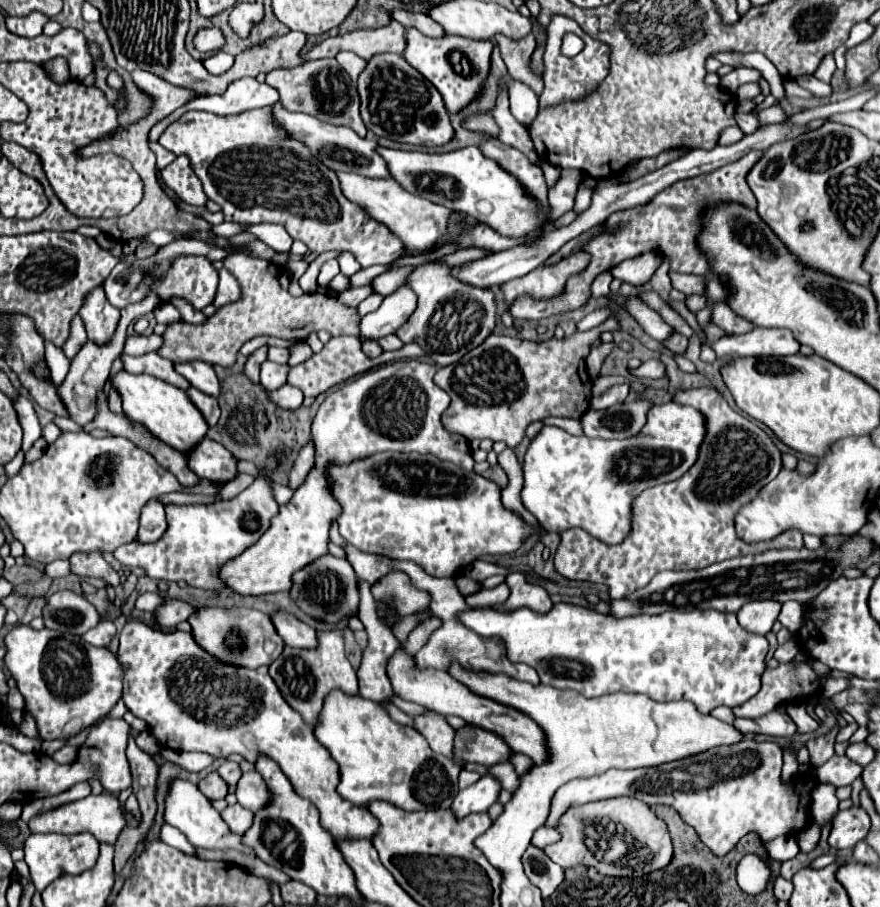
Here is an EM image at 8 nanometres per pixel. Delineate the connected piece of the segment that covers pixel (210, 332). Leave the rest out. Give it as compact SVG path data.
M235 253L229 255L225 261L225 269L235 275L239 281L243 295L237 303L221 307L213 317L207 319L205 325L191 325L191 323L173 323L165 331L165 343L159 349L163 357L167 357L173 363L183 361L205 361L211 365L231 367L235 363L235 355L241 349L241 345L253 337L269 335L269 337L281 337L281 339L305 339L311 331L329 331L331 335L357 335L359 333L359 321L357 309L341 305L337 299L329 299L325 293L313 293L313 295L301 295L291 297L289 295L289 275L285 275L285 269L279 265L271 265L269 261L255 259L247 253Z

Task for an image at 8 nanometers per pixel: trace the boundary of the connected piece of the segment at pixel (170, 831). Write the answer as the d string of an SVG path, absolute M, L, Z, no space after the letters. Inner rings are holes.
M167 823L161 825L161 837L159 839L163 839L167 845L171 845L175 849L181 849L183 853L195 855L195 847L185 839L185 835L181 835L181 831L177 831L175 827L171 827Z

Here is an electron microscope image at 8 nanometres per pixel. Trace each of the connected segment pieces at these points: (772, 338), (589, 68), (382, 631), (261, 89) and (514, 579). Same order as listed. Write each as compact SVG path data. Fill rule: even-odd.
M755 327L743 335L725 335L711 343L717 357L749 357L749 355L795 355L801 343L789 329Z
M557 15L549 29L547 29L547 49L545 49L545 75L543 75L543 81L545 81L545 89L539 97L539 107L549 107L549 105L557 105L561 101L567 101L567 99L577 99L577 97L583 97L587 95L589 91L593 91L607 75L609 71L609 47L601 41L595 41L593 37L589 37L577 23L571 23L567 17L561 17ZM571 31L575 33L577 37L583 39L585 43L585 49L577 55L577 57L565 57L561 53L561 39L563 35Z
M361 581L359 591L361 591L359 619L361 619L361 623L365 625L365 629L367 629L367 633L369 633L369 645L367 645L367 649L363 651L363 661L361 661L361 667L359 667L359 671L357 671L357 675L359 675L359 695L361 695L363 699L371 699L371 701L375 701L375 703L391 703L391 697L393 697L395 693L393 693L393 687L391 687L391 683L389 683L389 679L387 679L385 667L387 667L387 661L389 661L389 657L393 655L393 651L399 647L399 641L397 641L397 637L393 635L391 627L385 625L383 621L379 621L379 617L377 617L377 607L375 607L375 599L373 599L373 595L371 595L369 583L367 583L367 581Z
M245 77L245 79L237 79L229 85L229 89L223 95L209 95L209 97L197 97L193 101L189 101L185 107L177 109L173 115L169 115L165 121L157 123L151 131L149 131L149 141L157 141L161 131L165 129L167 123L175 121L177 117L181 117L181 113L185 111L209 111L215 115L235 115L235 113L243 113L249 109L261 109L261 107L269 107L271 103L279 101L279 93L269 87L267 83L259 83L255 77Z
M512 572L509 577L505 578L505 582L511 587L511 595L505 603L495 605L497 611L515 611L517 607L529 607L539 613L551 611L553 603L549 599L547 591L539 585L527 583L527 579L521 575L521 572Z

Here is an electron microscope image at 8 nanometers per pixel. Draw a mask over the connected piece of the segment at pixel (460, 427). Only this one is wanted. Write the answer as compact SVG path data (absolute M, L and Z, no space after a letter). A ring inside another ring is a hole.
M609 317L601 325L585 331L585 333L573 333L565 339L547 339L541 343L525 341L517 337L505 337L505 335L489 335L481 347L475 347L469 351L461 361L439 367L435 373L435 383L445 389L451 397L451 405L443 415L443 425L449 427L449 431L463 435L465 439L491 439L491 441L505 441L507 447L517 447L523 437L525 429L533 421L543 421L545 417L581 417L591 403L591 375L585 367L585 357L591 351L593 341L601 339L601 333L605 331L617 331L619 325L615 317Z

